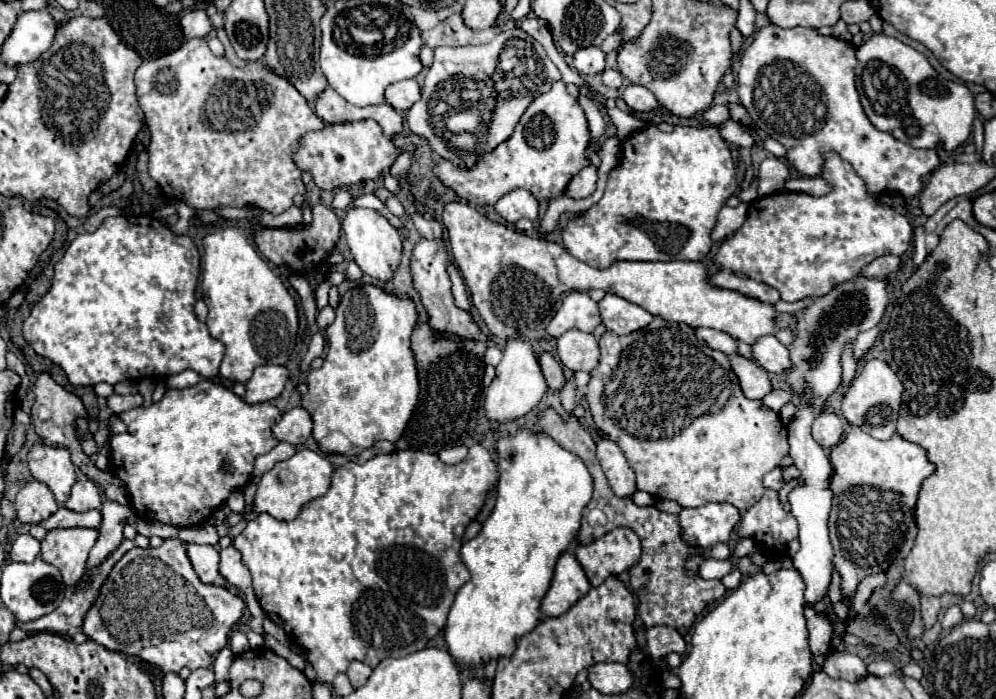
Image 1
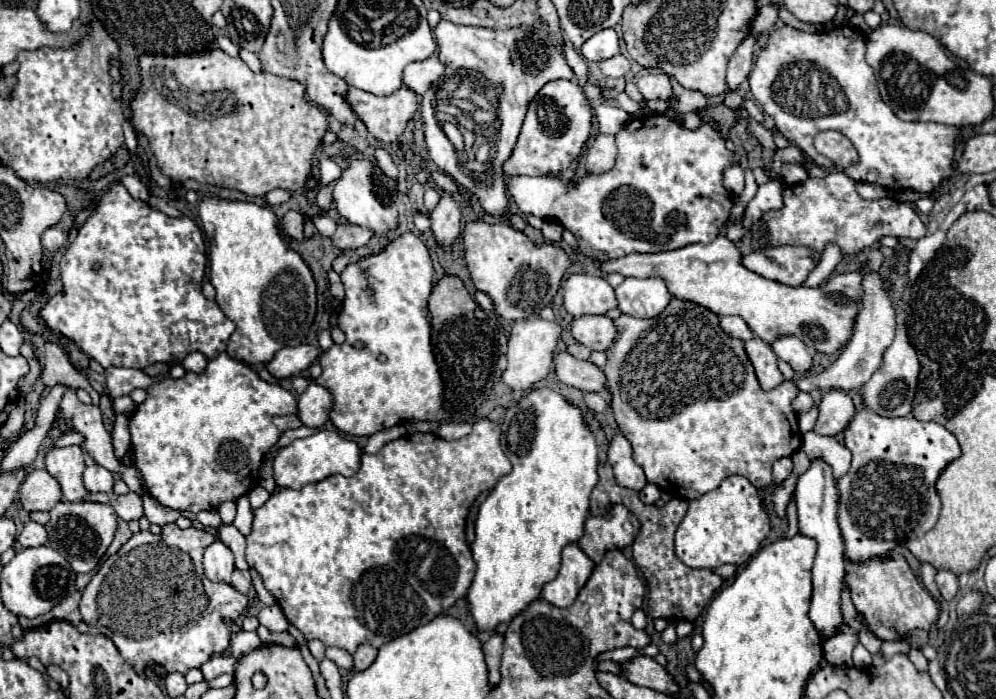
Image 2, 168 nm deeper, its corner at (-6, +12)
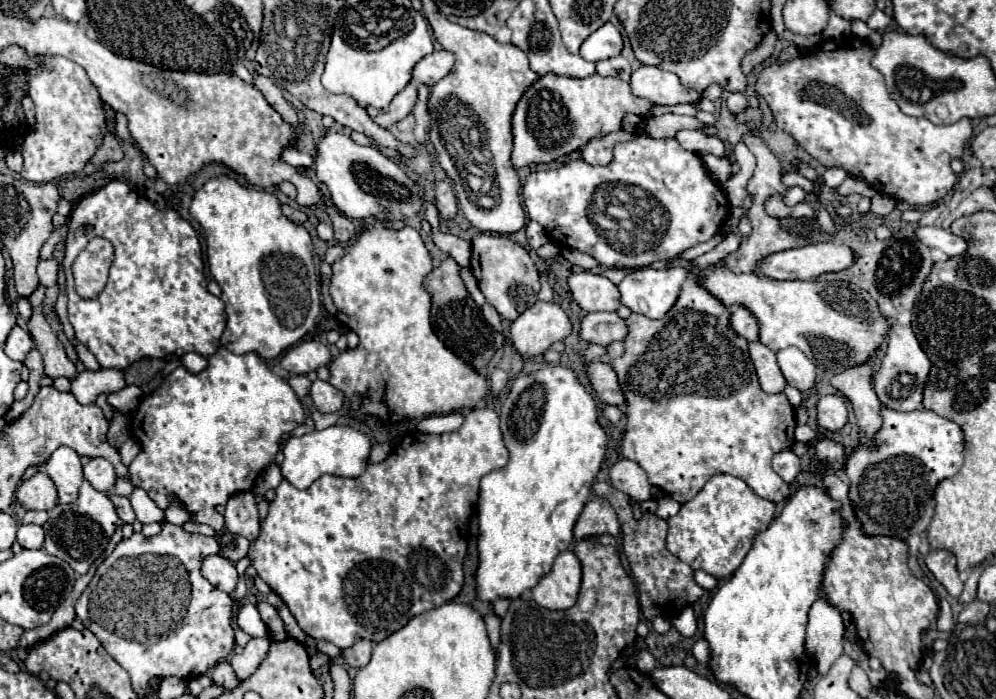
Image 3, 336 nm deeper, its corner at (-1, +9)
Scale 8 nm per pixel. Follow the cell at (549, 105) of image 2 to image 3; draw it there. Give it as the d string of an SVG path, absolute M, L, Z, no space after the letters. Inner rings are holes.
M546 73L536 79L520 97L512 115L512 163L514 167L526 167L532 163L550 163L584 147L592 137L602 137L622 129L622 119L628 113L646 117L652 109L648 99L630 93L630 85L616 77L560 77Z

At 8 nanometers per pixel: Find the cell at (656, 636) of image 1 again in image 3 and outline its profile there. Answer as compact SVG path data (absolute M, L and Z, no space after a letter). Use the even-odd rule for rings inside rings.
M705 639L695 642L692 647L693 656L701 663L708 663L710 660L709 644Z

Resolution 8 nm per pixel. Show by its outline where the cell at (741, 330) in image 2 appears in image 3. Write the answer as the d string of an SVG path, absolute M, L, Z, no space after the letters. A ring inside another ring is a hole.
M738 305L732 313L732 327L734 331L748 339L748 341L756 341L758 339L758 325L756 325L756 317L752 317L752 313L748 313L748 309L744 309L742 305Z

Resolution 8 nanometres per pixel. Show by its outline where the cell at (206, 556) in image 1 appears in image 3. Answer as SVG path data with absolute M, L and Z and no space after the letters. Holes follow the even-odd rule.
M210 555L204 559L202 565L202 575L218 589L232 593L236 589L238 583L238 571L234 567L234 563L230 563L226 557L222 555Z

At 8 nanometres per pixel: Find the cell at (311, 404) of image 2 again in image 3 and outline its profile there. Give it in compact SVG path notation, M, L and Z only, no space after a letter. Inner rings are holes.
M316 379L312 383L310 397L312 397L314 405L318 407L318 411L322 411L322 413L334 413L344 407L344 393L340 393L340 389L330 385L328 381Z

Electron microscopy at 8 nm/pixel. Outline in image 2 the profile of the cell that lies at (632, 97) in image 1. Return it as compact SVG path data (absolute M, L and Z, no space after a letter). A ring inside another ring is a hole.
M645 74L637 80L637 88L645 100L653 100L653 98L665 100L671 96L671 82L669 76L665 74Z

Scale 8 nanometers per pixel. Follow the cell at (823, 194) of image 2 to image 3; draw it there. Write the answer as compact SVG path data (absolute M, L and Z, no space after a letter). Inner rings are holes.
M918 227L916 229L916 237L924 245L936 247L936 249L944 251L950 257L958 257L958 255L964 255L968 251L968 241L964 237L954 235L948 229L940 229L940 227Z

